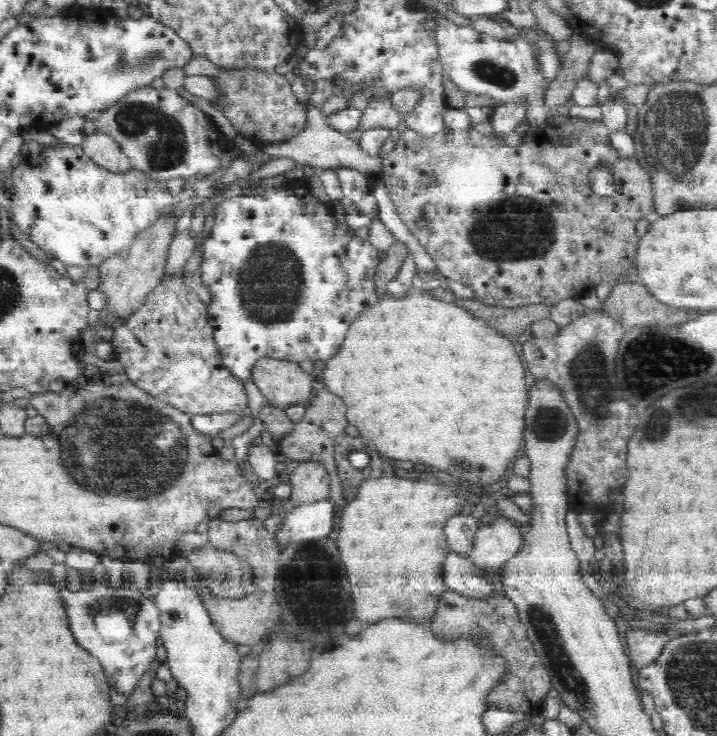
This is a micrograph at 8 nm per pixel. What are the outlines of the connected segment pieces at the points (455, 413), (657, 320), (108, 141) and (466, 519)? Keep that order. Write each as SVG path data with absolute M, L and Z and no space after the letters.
M412 290L401 297L385 294L376 306L358 315L358 318L350 325L338 356L329 358L325 363L326 369L323 370L321 381L334 394L346 400L346 406L350 410L350 414L346 413L347 422L356 426L360 435L370 439L372 446L379 454L384 454L394 460L411 460L427 466L430 464L430 468L446 470L450 476L456 476L463 482L476 485L492 485L492 482L500 482L502 476L510 473L512 464L522 454L522 442L525 441L526 430L525 414L529 405L530 376L522 366L522 360L514 349L512 338L504 336L462 305L438 300L430 293L421 291Z
M619 281L600 301L602 309L627 327L638 324L680 324L690 320L690 310L660 302L645 284Z
M102 133L86 136L80 146L85 155L94 161L94 164L112 174L125 175L133 169L130 159L124 155L124 152L110 136Z
M456 514L448 517L442 526L448 547L466 556L471 550L470 544L472 544L474 532L479 526L478 514Z

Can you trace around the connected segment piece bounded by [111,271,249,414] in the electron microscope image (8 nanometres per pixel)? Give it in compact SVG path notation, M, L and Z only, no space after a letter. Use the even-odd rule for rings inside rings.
M165 272L158 286L150 289L142 302L125 322L113 325L111 343L114 345L116 358L124 365L128 378L140 388L145 388L152 396L173 404L188 414L202 414L228 408L244 408L248 414L247 397L238 379L221 363L218 347L212 336L212 326L206 318L206 305L190 287L190 278L185 274Z

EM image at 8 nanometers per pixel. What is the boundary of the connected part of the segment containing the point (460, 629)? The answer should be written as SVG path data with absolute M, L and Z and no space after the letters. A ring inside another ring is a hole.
M445 589L438 597L436 613L430 618L430 624L441 638L454 638L458 634L472 636L478 631L489 632L489 638L495 642L497 650L509 660L509 671L502 686L494 688L490 694L489 706L499 706L508 710L522 710L536 714L541 701L553 688L551 676L536 652L536 647L527 635L526 626L520 621L517 606L502 594L499 589L492 590L482 597L464 596L454 590Z

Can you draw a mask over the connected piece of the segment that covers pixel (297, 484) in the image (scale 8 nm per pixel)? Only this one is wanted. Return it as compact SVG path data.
M302 460L292 471L290 502L293 506L308 504L329 496L330 476L323 462Z

